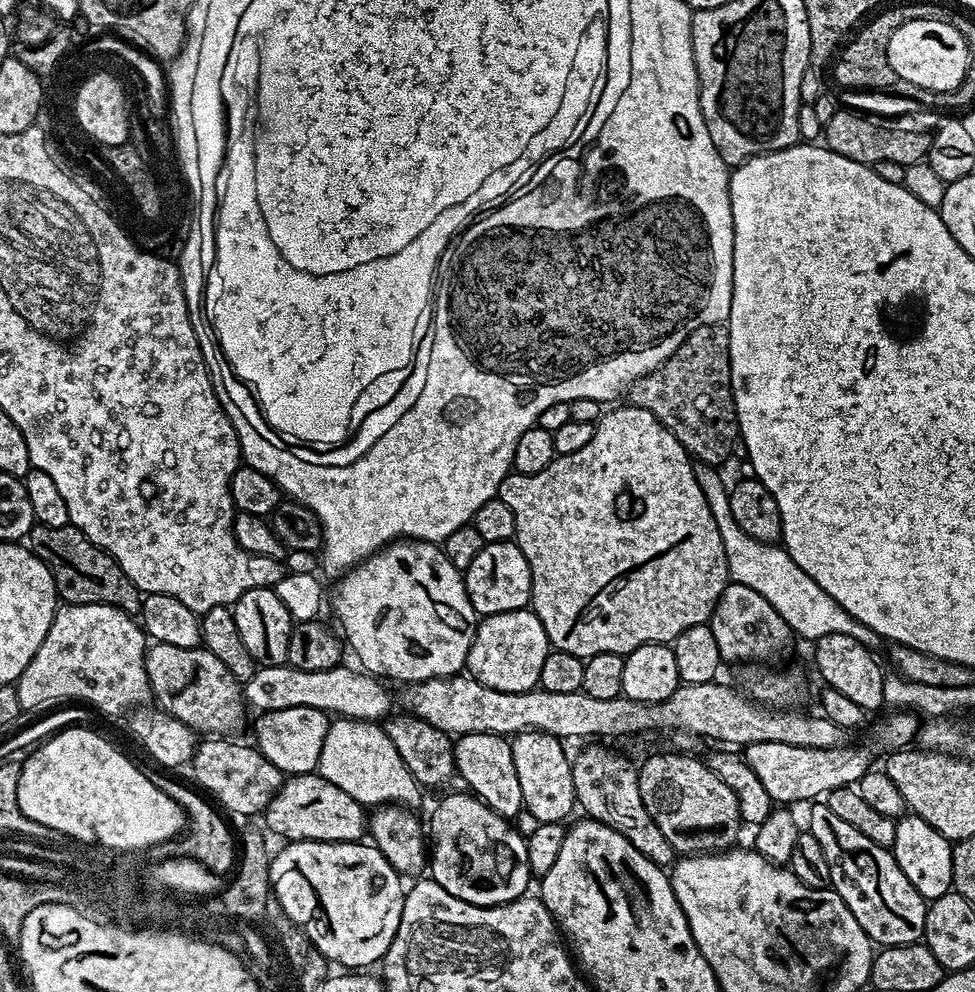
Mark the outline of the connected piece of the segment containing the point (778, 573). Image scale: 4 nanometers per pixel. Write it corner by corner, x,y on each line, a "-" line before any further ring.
697,463
694,478
698,478
698,486
702,486
702,494
706,494
710,514
714,514
714,522
718,522
718,534
722,534
729,577
762,594
778,610
790,632
797,637
800,635
804,640
815,642
826,638
826,634
850,634
850,638
862,642
862,646
879,649
879,644
882,644
881,636
870,630
870,626
858,622
850,613
842,610
842,606
838,606
838,602
834,602
834,598
830,598
830,594
826,594
826,590
822,590
822,586
818,586
818,582
814,582
814,578
810,578
810,574
806,574
806,570
802,570
802,566
794,562
794,558
790,558
783,546
779,543
758,542
750,538
750,534
746,534
742,526
738,526
734,514
730,514
729,485
724,484
723,478
716,472
719,471
713,465

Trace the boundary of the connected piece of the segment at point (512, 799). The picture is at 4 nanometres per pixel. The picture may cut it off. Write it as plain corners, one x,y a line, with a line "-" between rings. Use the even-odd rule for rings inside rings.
466,734
454,744
456,772
475,795
505,818
514,818
524,806
522,786
518,786
518,770
514,770
512,745
503,736
494,734
-
472,787
472,788
471,788

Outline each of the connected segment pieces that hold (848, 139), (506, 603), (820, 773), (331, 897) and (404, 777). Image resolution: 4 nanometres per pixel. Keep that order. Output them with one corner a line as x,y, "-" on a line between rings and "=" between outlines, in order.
841,110
825,124
822,140
832,152
842,154
854,162
874,166
878,162
898,162
905,166
921,163
931,149
931,131
911,128
908,120
895,116
877,116
855,110
=
515,539
506,542
485,544
470,566
463,569
466,594
474,606
477,617
506,614
510,610
528,608
532,599
532,575
526,562
526,554
516,544
=
754,742
743,749
745,764
758,774
766,794
780,806
793,806
799,800
816,802
839,788
859,785
860,779
873,767
872,756
866,749
803,748
786,742
=
294,840
283,845
284,849
280,853
273,855
270,860
270,878
272,879
272,890
275,891
282,887
282,882
286,879
284,868
297,868
299,879
305,880
314,888
317,895
319,908
316,912
316,917
307,929
306,935
312,941
312,945
320,951
329,961
341,964
341,969
344,970
368,970
371,964
379,965
383,961
384,955
390,950
390,942
394,942
396,931
398,930
398,922
402,918
402,906
404,905
404,894
406,891
405,885
400,885
402,881
401,873
395,872
390,866
390,862
386,862
386,858
368,842
353,842
351,844
335,844
329,840
=
333,719
328,725
326,742
322,744
318,772
334,782
338,790
346,790
350,798
365,806
412,806
408,804
418,803
422,795
420,785
412,777
410,770
406,770
406,762
402,762
402,754
394,750
394,742
388,740
381,725
376,722

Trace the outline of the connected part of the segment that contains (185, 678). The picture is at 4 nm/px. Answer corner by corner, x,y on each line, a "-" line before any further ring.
153,643
146,654
146,670
155,703
194,732
206,736
232,736
243,728
248,712
241,683
207,648

